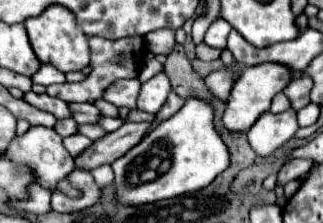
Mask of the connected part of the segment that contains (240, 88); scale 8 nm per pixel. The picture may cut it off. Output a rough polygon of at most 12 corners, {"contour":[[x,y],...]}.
{"contour":[[278,63],[246,67],[222,117],[228,131],[248,131],[290,83]]}

